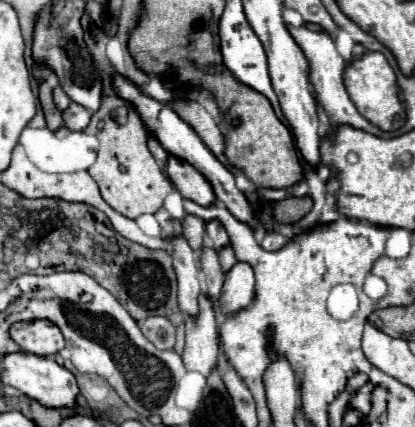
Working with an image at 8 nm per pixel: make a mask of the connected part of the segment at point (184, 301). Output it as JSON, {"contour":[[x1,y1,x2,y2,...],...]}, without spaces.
{"contour":[[180,236,172,242,172,260,178,276,178,306,186,316,198,316,198,296,200,296,200,254,196,254,188,242]]}

